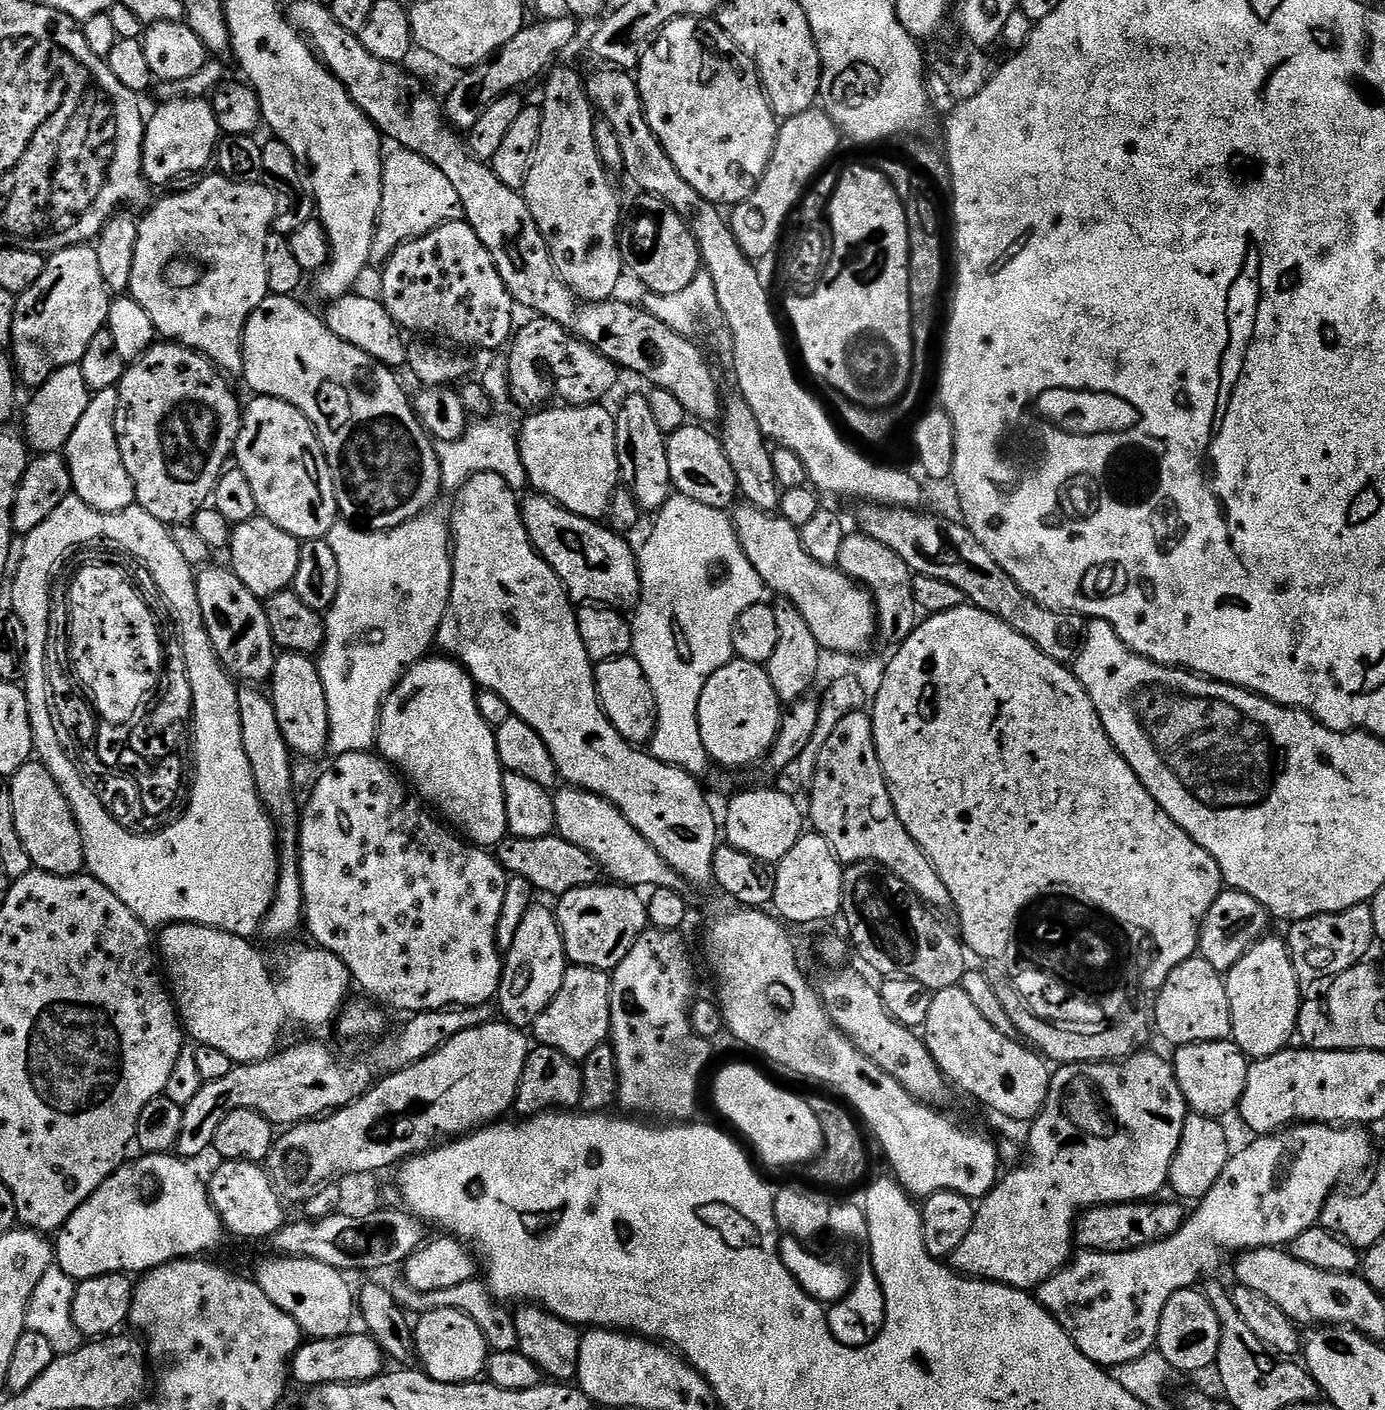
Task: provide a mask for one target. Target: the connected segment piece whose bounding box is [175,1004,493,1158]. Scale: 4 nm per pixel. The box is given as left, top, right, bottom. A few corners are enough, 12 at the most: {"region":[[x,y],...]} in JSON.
{"region":[[488,1004],[417,1012],[369,1056],[324,1044],[236,1064],[183,1105],[175,1151],[209,1151],[222,1118],[291,1126],[493,1019]]}

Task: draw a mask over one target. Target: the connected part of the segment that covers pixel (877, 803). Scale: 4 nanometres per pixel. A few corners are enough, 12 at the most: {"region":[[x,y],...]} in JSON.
{"region":[[872,717],[818,754],[806,804],[841,864],[880,864],[953,911],[890,802]]}

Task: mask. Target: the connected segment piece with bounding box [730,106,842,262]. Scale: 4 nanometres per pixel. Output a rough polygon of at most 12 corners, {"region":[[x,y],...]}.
{"region":[[824,111],[789,116],[754,194],[730,212],[749,260],[776,248],[842,133]]}

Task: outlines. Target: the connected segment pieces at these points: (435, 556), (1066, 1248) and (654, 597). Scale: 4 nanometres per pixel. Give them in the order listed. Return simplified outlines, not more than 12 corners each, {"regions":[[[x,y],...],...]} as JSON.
{"regions":[[[447,519],[338,522],[318,653],[336,756],[429,655],[452,593]],[[1167,1059],[1055,1069],[1028,1161],[950,1264],[1036,1290],[1082,1210],[1148,1202],[1190,1114]],[[673,494],[638,548],[651,756],[700,778],[706,682],[765,603],[725,509]]]}

